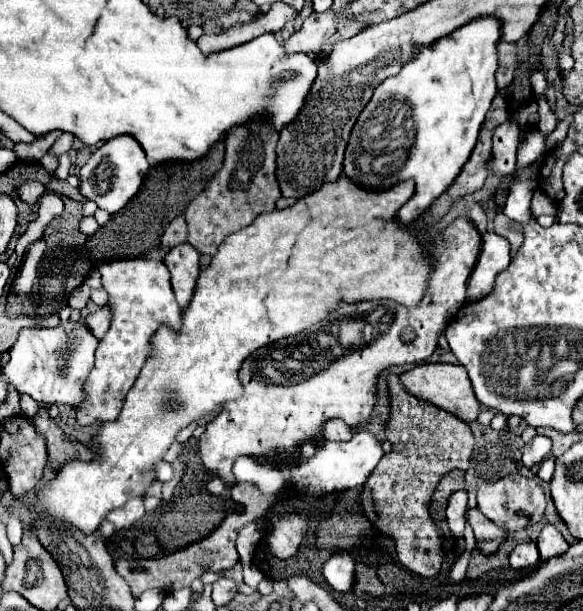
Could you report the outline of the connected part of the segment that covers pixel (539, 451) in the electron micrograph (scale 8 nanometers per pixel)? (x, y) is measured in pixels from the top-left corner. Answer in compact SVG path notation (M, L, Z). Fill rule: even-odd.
M535 436L531 444L523 448L523 466L533 468L535 464L543 462L551 452L551 440L545 436Z

